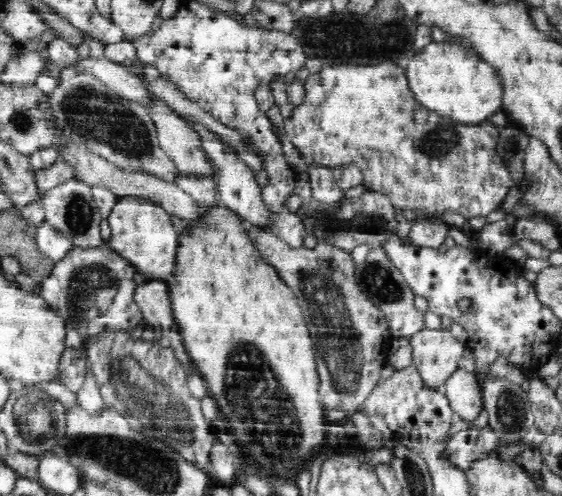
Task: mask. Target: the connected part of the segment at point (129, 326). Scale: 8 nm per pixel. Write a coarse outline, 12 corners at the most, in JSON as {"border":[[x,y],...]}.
{"border":[[73,247],[38,294],[85,346],[135,332],[138,270]]}

